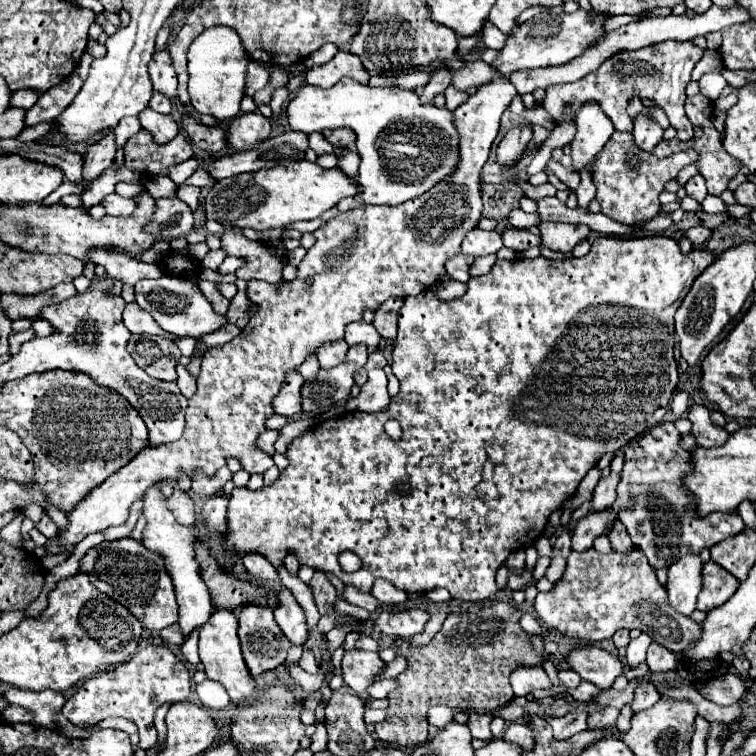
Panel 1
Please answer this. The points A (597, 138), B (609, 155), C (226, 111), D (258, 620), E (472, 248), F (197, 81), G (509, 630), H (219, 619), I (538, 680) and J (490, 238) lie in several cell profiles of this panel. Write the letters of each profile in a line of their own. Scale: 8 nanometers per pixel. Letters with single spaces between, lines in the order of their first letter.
A
B
C F
D
E J
G
H
I

